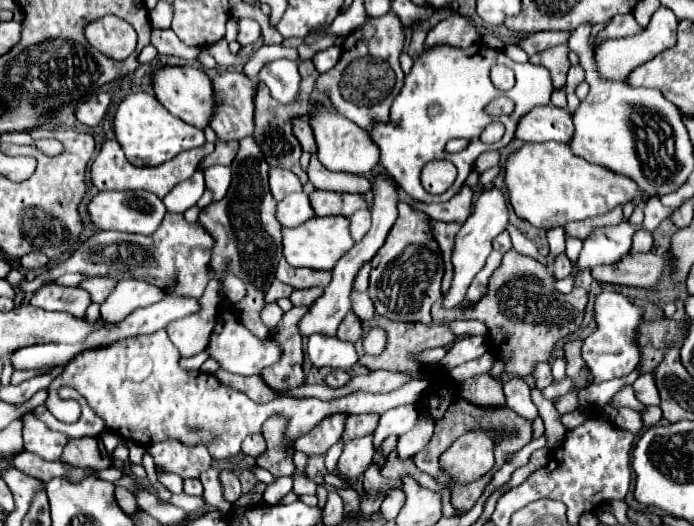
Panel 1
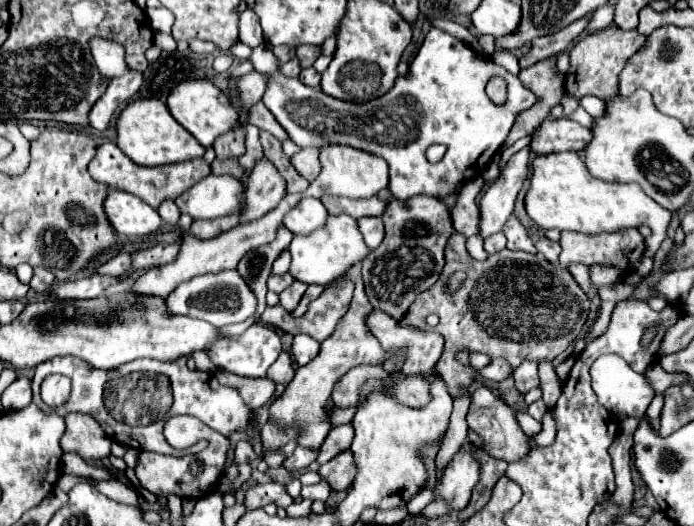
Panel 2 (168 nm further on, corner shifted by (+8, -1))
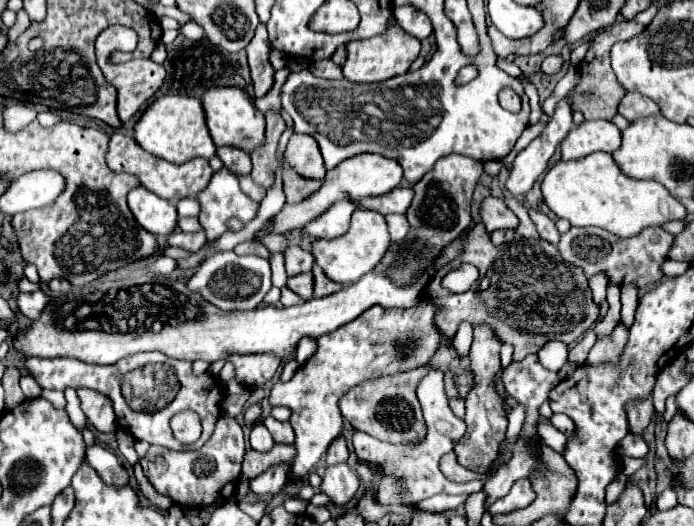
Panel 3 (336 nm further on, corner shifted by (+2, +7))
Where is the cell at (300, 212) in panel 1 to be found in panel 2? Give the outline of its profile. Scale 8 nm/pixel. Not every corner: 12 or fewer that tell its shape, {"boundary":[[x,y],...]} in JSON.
{"boundary":[[302,198],[284,216],[294,234],[324,226],[328,212],[320,200]]}

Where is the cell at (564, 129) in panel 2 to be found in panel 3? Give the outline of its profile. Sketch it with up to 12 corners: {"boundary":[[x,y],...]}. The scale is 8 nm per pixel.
{"boundary":[[610,120],[576,126],[562,142],[562,160],[614,152],[622,132]]}

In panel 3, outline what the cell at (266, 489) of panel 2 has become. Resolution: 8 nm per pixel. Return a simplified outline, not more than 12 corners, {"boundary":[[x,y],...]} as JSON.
{"boundary":[[372,306],[318,338],[270,404],[292,408],[294,476],[320,462],[366,380],[430,362],[438,306]]}

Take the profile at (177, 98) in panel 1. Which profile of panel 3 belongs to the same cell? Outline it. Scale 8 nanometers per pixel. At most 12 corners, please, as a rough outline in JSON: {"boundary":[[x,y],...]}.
{"boundary":[[240,88],[202,98],[216,146],[254,152],[264,114]]}

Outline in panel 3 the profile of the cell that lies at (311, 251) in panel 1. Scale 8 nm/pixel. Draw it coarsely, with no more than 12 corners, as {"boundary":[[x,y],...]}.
{"boundary":[[356,210],[350,230],[312,248],[328,278],[354,284],[390,248],[386,218]]}

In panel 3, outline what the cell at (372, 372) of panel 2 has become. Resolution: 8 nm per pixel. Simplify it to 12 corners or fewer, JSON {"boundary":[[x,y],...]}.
{"boundary":[[430,364],[358,384],[342,416],[382,442],[426,434],[418,382]]}

